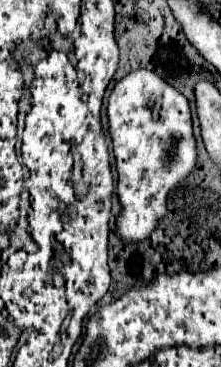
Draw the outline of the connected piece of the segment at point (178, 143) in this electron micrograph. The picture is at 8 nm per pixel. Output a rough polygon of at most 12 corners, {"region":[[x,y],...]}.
{"region":[[157,73],[107,115],[125,243],[149,237],[195,167],[189,103]]}

